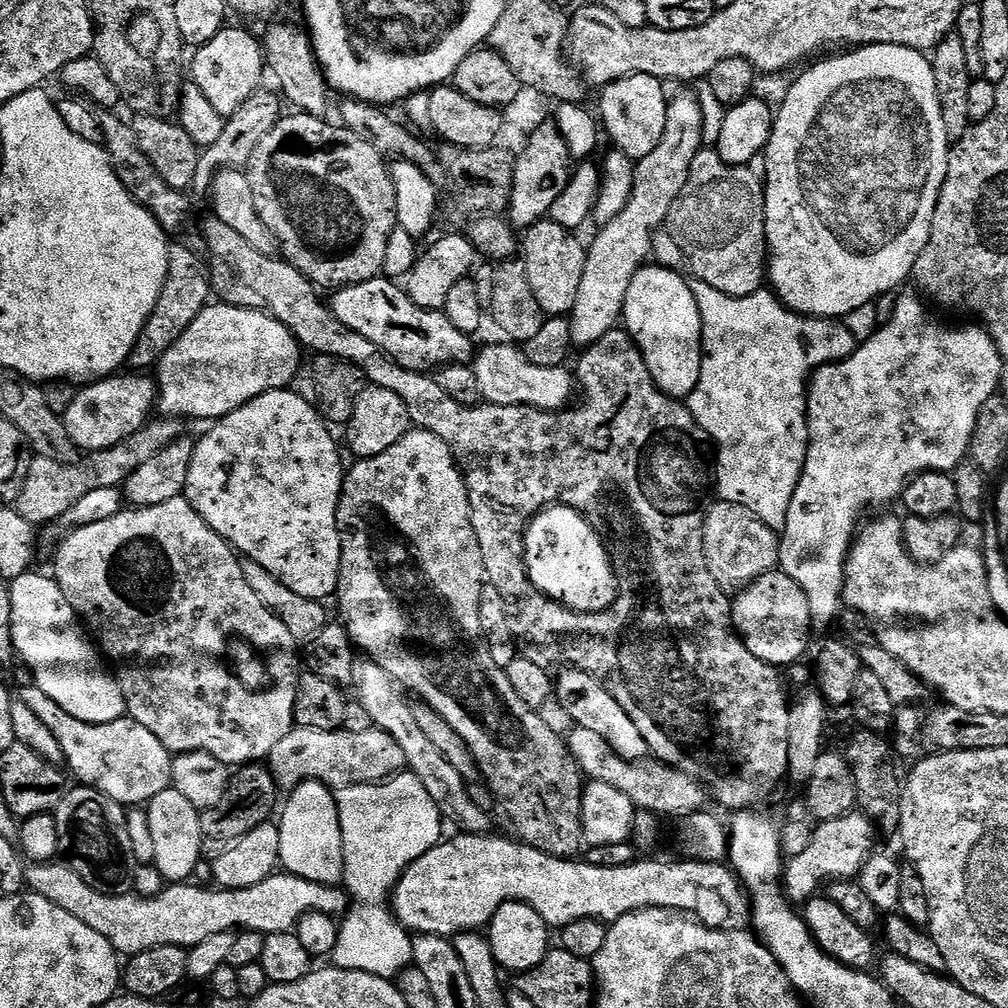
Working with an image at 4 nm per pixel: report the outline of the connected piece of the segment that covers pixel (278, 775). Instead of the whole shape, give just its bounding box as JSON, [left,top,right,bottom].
[266,727,405,790]

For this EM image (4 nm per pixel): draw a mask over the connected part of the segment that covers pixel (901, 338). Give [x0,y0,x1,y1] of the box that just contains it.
[778,295,1006,634]

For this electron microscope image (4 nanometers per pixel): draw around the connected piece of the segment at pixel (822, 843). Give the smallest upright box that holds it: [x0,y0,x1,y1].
[782,810,878,902]

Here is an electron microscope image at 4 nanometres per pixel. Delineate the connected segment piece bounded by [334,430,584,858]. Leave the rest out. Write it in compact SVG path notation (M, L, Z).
M409 430L401 440L394 442L394 446L390 446L390 450L382 450L382 454L378 454L374 458L366 458L365 460L357 459L355 463L356 465L354 465L353 468L349 467L347 469L344 478L344 488L340 492L340 501L338 502L338 510L336 511L336 525L340 531L340 577L338 578L338 586L336 587L336 595L334 597L335 603L340 603L341 617L339 616L339 619L342 621L344 627L348 629L353 645L355 645L363 655L365 652L365 654L368 655L365 657L367 657L371 663L382 666L382 670L386 670L386 674L390 674L390 678L395 680L405 693L411 694L413 697L416 695L416 698L419 698L423 703L429 704L429 706L434 709L441 718L443 718L446 722L446 726L450 726L450 730L454 730L454 734L458 734L458 738L462 738L462 742L466 742L466 746L470 746L470 750L476 759L476 765L480 767L480 775L483 783L486 782L490 787L492 787L493 794L500 799L500 804L504 807L505 814L512 819L512 824L516 827L517 833L515 832L515 835L519 837L523 843L528 844L531 848L542 850L551 856L562 856L565 858L575 857L577 853L579 853L576 851L578 851L579 848L582 848L582 845L584 844L584 827L582 826L582 798L584 797L584 790L582 787L582 773L580 767L576 765L575 758L573 758L568 752L565 737L550 730L549 726L546 726L545 722L543 722L540 717L539 711L530 706L526 706L526 702L522 702L522 698L518 698L518 694L514 694L514 686L510 686L510 678L506 678L504 669L500 668L498 663L494 662L491 658L486 633L482 628L482 622L479 620L480 599L482 598L483 588L486 585L484 563L482 562L482 550L478 546L478 538L474 534L474 526L470 522L468 484L464 480L464 475L461 472L459 465L456 463L455 454L451 452L451 448L446 442L442 442L442 438L438 438L438 434L425 432L423 430Z

